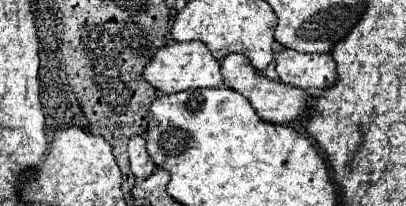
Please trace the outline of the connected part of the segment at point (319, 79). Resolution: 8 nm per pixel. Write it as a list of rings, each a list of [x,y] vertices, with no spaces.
[[[285,48],[277,56],[277,74],[285,84],[321,92],[337,82],[337,64],[331,54],[303,54]]]

